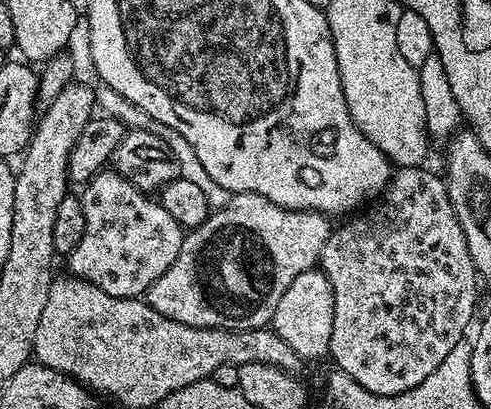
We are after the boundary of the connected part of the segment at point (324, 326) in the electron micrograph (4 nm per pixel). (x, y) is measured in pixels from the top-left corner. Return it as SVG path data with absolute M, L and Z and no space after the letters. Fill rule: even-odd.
M311 269L300 273L292 285L280 297L280 305L276 305L272 329L303 361L310 359L326 359L330 353L332 337L332 285L321 269Z

